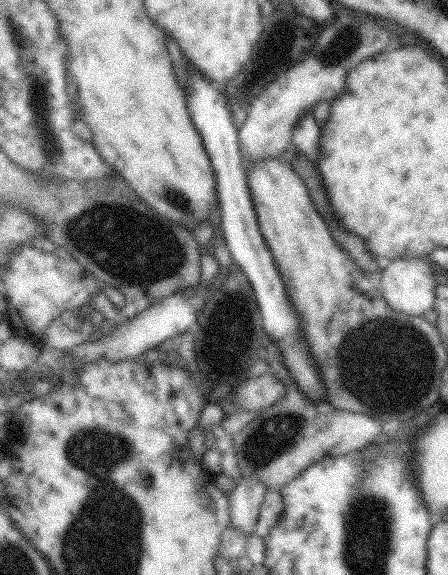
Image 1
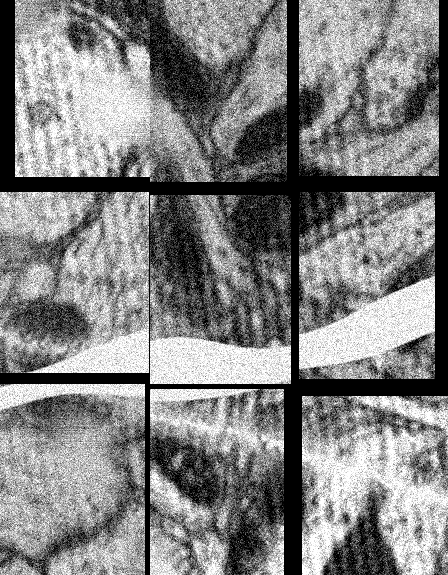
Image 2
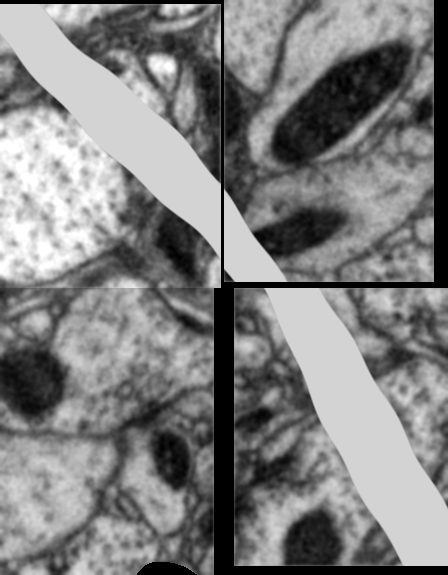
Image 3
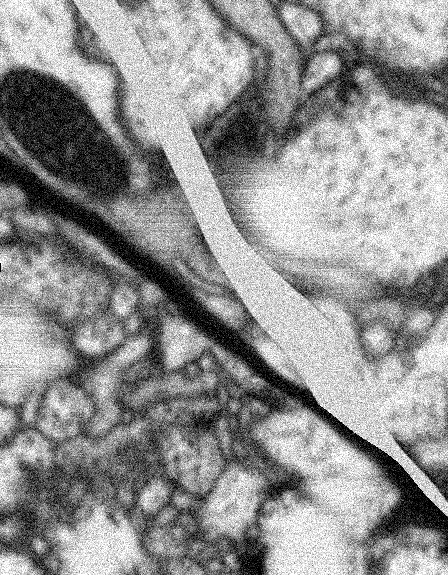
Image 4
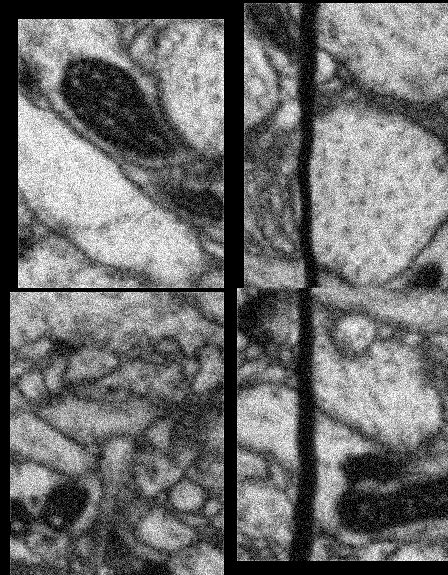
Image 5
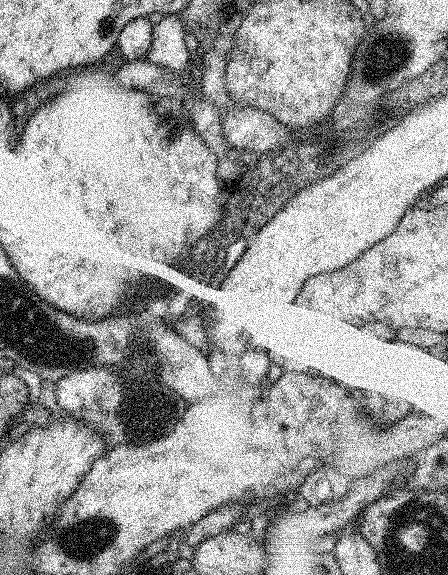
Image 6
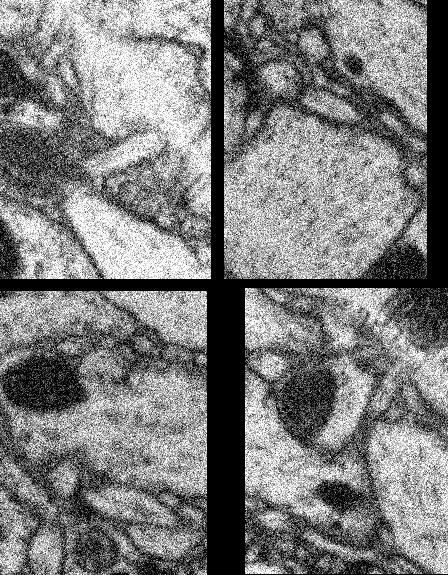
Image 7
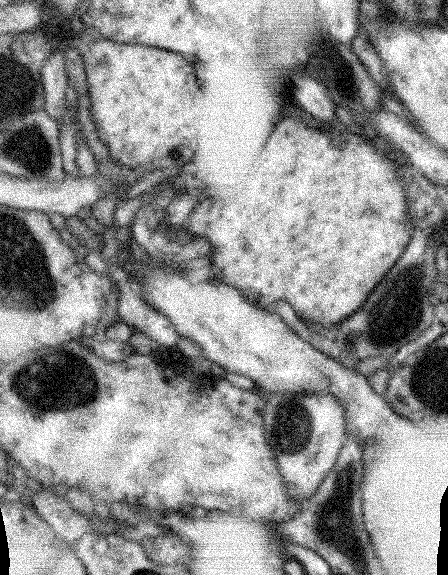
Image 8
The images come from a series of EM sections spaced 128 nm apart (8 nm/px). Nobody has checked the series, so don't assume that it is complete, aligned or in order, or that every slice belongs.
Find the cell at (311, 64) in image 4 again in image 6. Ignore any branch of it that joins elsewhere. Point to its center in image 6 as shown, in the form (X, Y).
(134, 43)

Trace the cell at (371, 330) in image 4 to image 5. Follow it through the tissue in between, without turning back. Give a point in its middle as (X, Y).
(354, 332)

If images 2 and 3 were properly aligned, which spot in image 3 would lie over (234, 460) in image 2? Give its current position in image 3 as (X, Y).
(203, 438)

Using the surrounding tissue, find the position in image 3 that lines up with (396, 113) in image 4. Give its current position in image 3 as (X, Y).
(37, 134)

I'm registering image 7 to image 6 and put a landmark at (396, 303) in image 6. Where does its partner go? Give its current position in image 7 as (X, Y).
(36, 316)

